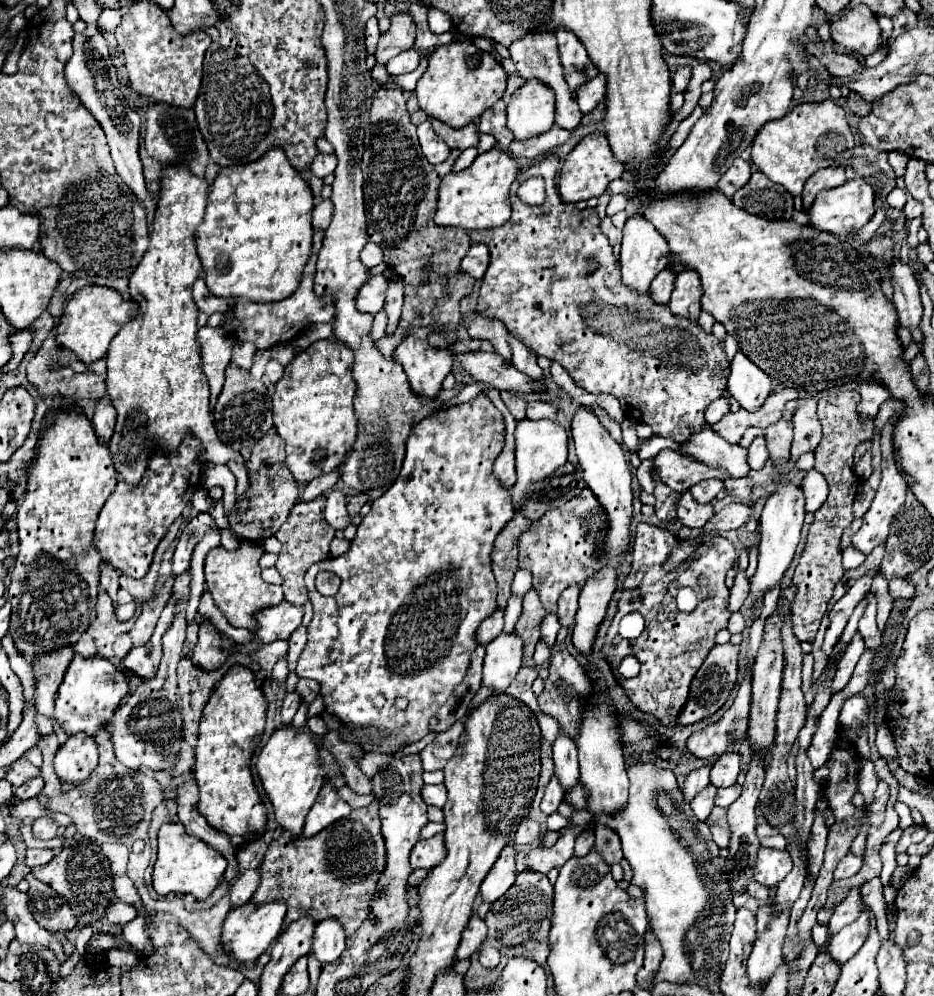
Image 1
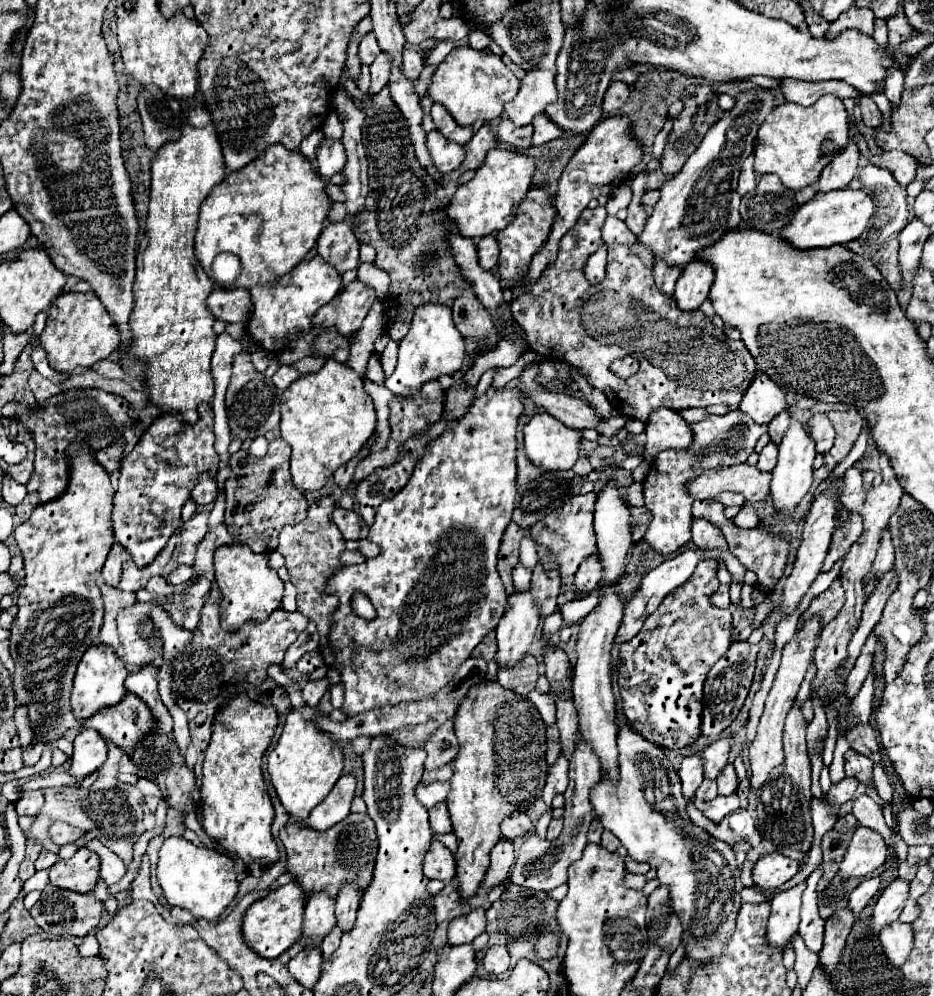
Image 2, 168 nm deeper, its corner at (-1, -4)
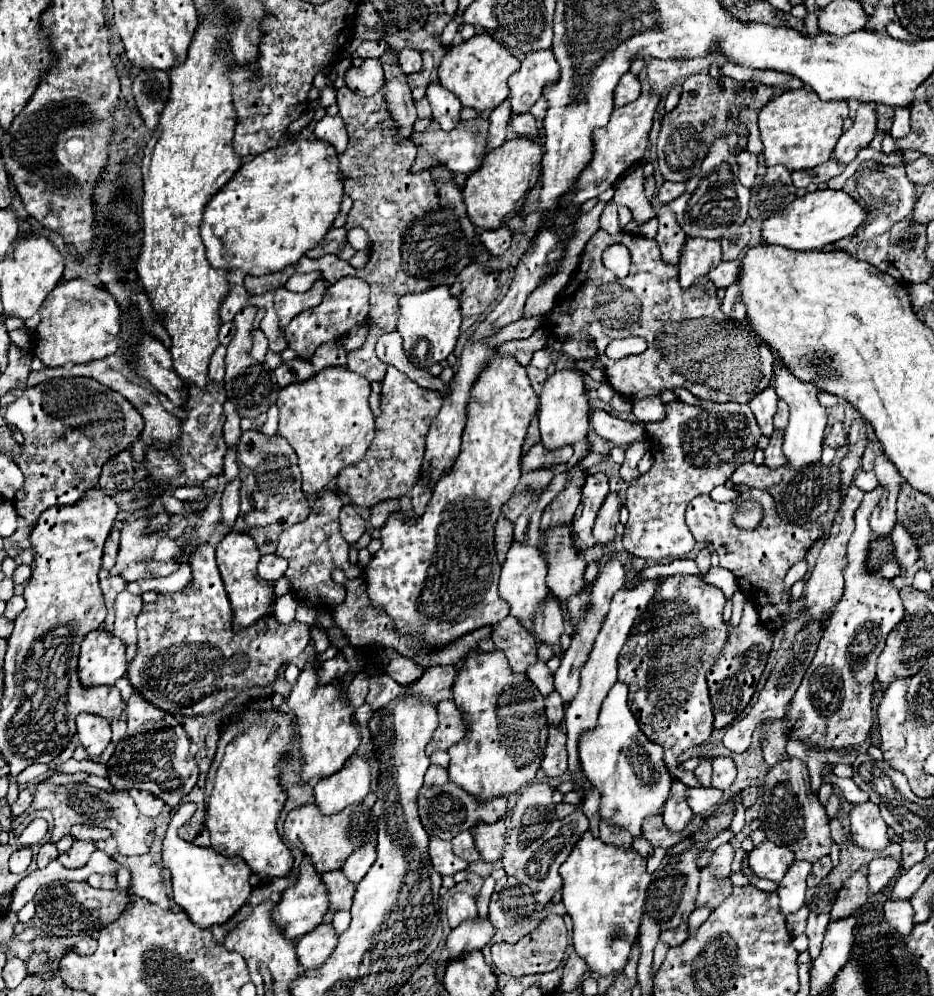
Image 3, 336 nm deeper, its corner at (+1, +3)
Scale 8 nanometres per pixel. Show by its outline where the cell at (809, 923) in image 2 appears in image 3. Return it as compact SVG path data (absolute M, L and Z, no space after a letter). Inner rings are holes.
M809 912L805 934L807 934L807 938L809 938L809 950L807 950L807 952L811 954L811 958L815 958L815 956L819 954L819 950L821 950L821 942L823 942L827 924L829 924L829 914Z

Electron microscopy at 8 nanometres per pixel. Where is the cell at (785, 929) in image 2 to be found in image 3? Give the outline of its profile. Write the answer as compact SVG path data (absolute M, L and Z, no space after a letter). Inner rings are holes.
M793 862L789 868L789 874L779 882L777 894L779 894L779 912L787 918L789 914L797 912L805 904L805 890L807 890L807 874L811 870L809 862Z

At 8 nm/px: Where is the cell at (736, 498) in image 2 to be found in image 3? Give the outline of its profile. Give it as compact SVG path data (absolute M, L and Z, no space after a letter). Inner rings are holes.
M683 402L667 404L665 422L649 424L645 428L651 438L653 466L647 474L637 478L625 490L625 506L629 510L629 522L625 524L627 530L623 534L623 546L633 556L641 556L649 560L661 560L667 556L685 556L695 546L695 538L685 524L687 504L695 496L709 494L715 486L725 484L729 474L733 474L737 466L751 462L761 432L751 408L747 404L735 404L735 402L725 402L725 404L701 402L695 406Z

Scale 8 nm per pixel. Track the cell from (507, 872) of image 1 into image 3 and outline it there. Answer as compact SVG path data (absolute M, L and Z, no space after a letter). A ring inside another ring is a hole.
M479 822L475 826L475 844L481 854L481 860L493 864L501 858L503 846L505 846L505 824L495 822L495 824L483 824Z

